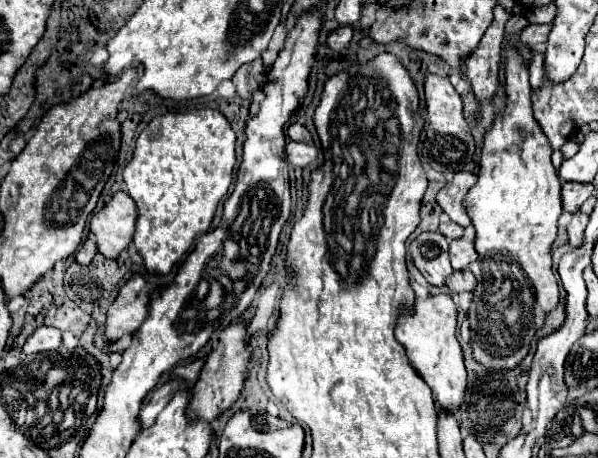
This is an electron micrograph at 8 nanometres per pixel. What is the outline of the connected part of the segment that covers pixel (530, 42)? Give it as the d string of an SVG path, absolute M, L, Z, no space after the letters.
M528 24L528 26L520 32L520 44L528 46L528 48L532 50L536 44L546 42L546 38L548 38L548 34L550 34L550 26L552 26L552 24Z

